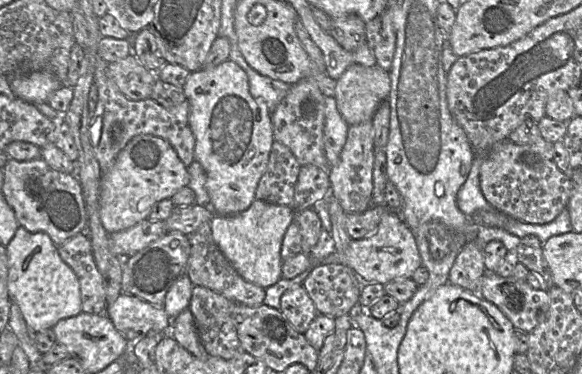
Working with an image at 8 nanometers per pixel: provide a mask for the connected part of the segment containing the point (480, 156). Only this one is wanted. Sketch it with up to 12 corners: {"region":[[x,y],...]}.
{"region":[[485,153],[475,155],[469,176],[457,193],[457,206],[469,218],[496,210],[480,188]]}

